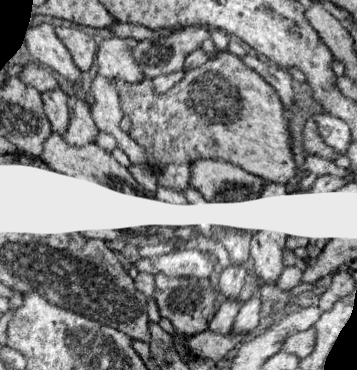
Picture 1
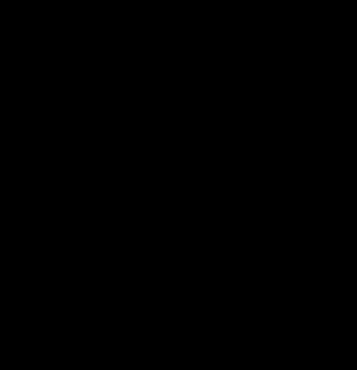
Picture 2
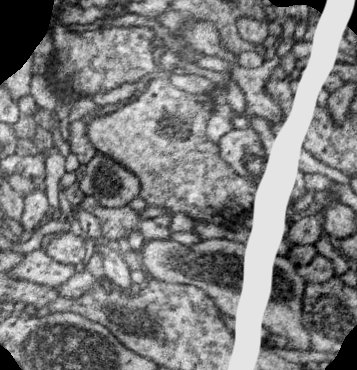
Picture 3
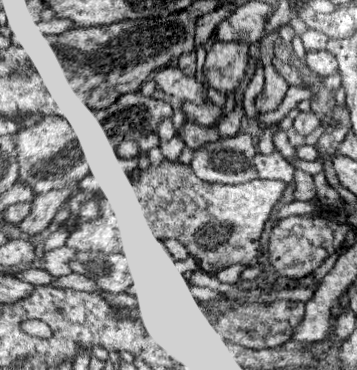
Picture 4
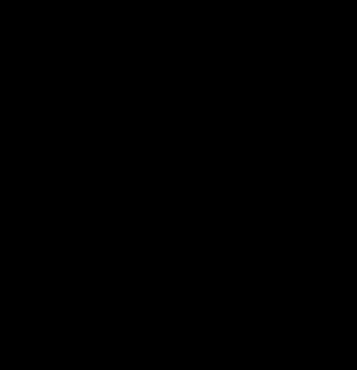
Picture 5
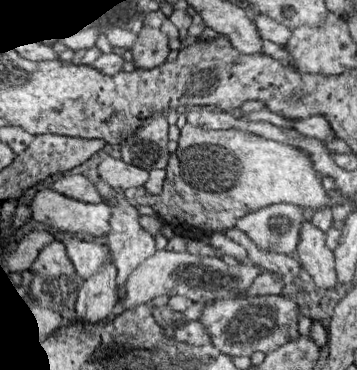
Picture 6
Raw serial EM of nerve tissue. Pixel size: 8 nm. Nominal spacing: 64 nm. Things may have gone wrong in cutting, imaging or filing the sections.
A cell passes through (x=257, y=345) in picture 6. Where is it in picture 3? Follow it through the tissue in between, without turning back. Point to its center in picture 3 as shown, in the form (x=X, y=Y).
(x=67, y=248)

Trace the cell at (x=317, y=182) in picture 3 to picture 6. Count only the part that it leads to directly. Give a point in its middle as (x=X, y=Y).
(x=119, y=175)

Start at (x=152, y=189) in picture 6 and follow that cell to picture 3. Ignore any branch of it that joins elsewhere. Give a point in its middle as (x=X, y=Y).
(x=219, y=126)

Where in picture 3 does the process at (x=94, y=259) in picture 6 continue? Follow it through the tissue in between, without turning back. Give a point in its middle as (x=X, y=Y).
(x=320, y=269)

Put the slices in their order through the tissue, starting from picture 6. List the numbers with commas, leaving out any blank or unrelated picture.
6, 1, 4, 3

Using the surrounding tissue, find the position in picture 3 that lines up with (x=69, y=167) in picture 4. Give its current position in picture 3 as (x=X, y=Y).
(x=227, y=260)

